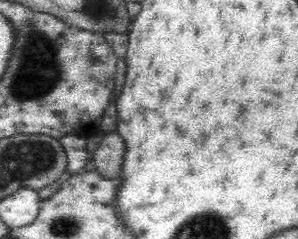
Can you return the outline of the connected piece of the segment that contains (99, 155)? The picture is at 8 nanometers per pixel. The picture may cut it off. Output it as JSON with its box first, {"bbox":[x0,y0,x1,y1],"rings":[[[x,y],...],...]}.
{"bbox":[92,133,125,179],"rings":[[[110,133],[101,140],[95,150],[92,162],[95,171],[109,179],[121,177],[121,168],[124,168],[125,140],[118,133]]]}

